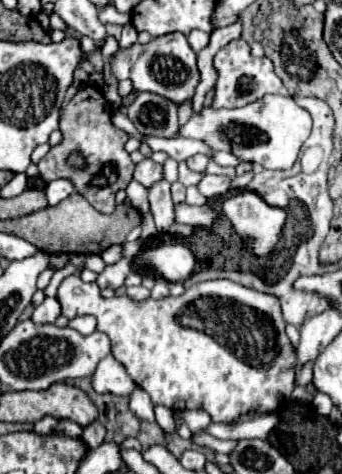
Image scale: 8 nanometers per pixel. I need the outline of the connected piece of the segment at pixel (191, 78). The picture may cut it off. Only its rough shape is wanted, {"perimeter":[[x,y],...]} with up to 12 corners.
{"perimeter":[[181,32],[119,50],[113,72],[175,104],[195,96],[197,54]]}

